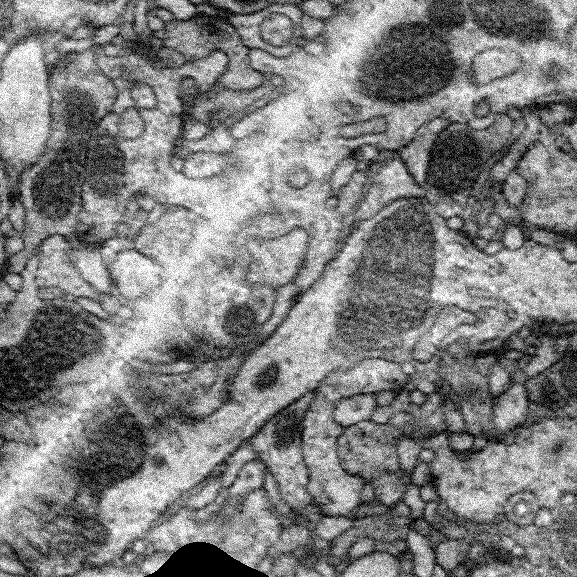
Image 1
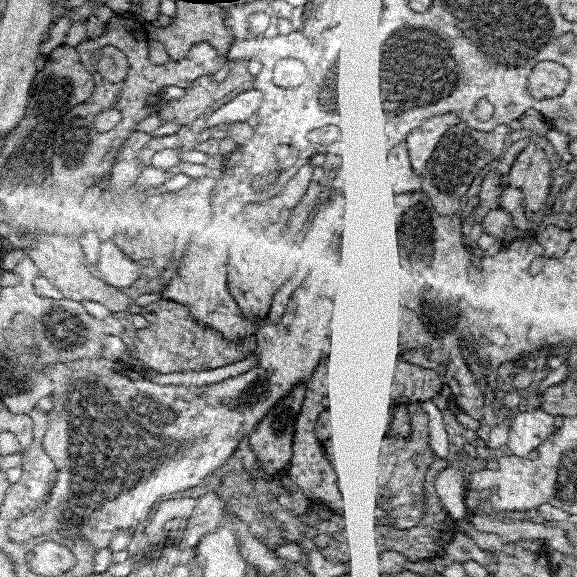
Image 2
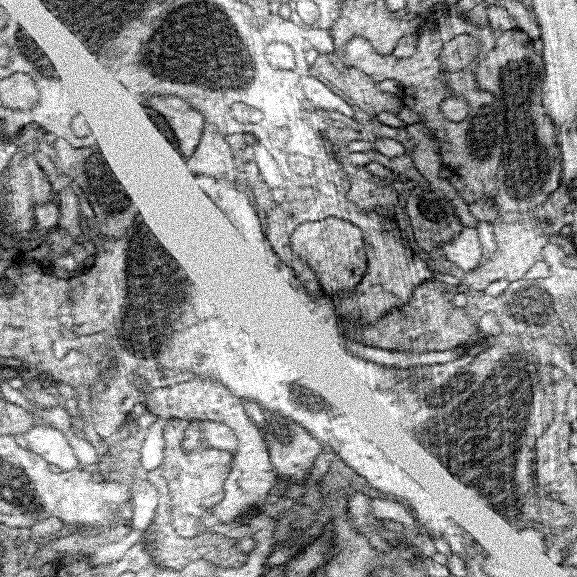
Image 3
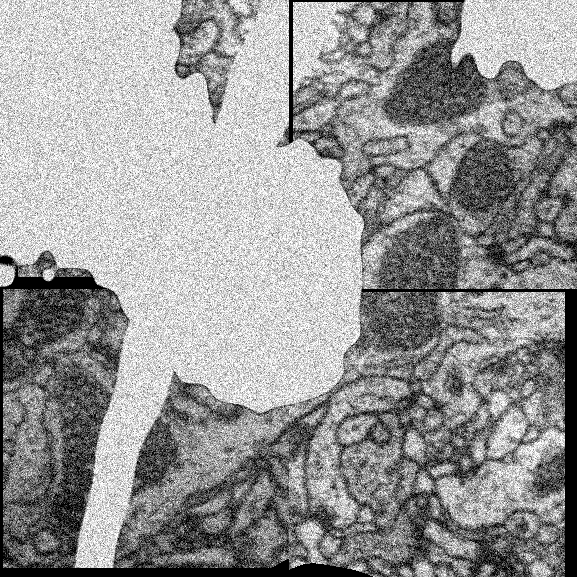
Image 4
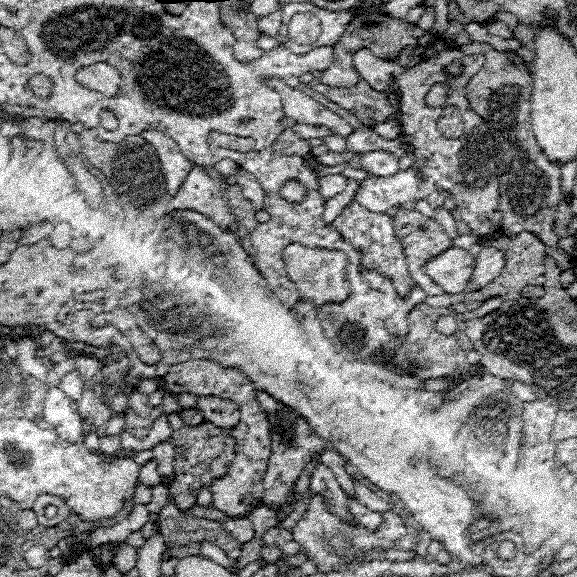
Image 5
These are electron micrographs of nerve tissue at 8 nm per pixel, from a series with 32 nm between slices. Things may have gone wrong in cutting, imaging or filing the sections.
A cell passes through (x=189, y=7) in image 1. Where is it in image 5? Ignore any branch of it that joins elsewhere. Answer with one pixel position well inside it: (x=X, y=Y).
(x=399, y=7)

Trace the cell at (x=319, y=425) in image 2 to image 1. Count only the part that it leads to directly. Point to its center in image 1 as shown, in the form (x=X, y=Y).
(x=362, y=409)

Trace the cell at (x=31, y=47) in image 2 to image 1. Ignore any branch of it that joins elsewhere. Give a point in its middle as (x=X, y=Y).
(x=21, y=99)

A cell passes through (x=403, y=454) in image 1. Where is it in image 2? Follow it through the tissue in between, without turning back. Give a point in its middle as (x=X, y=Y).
(x=425, y=542)

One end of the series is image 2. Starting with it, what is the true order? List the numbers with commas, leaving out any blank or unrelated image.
2, 3, 4, 5, 1

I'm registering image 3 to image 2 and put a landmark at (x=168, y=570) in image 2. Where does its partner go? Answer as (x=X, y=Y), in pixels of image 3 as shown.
(x=397, y=571)

